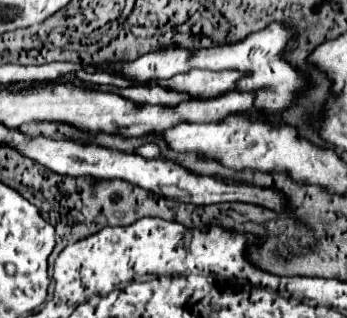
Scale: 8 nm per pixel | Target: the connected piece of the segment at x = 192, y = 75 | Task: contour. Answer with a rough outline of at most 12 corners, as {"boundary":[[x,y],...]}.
{"boundary":[[190,70],[166,86],[186,90],[196,98],[216,98],[232,90],[236,70]]}

